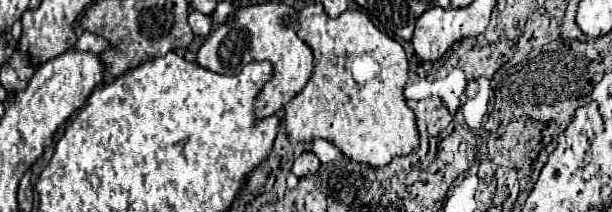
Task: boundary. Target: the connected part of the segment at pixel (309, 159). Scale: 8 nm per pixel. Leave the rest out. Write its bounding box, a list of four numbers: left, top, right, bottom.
[292,152,320,178]

